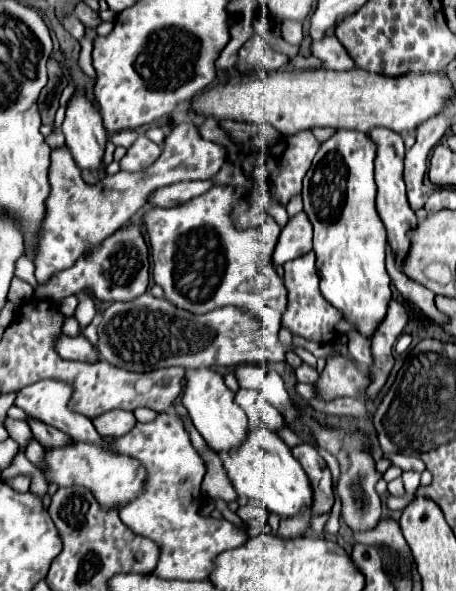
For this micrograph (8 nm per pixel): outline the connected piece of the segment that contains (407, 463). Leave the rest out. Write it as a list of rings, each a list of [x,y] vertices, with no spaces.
[[[393,454],[391,456],[393,464],[399,466],[401,470],[415,470],[415,472],[423,472],[425,470],[425,464],[423,460],[419,458],[413,458],[413,456],[403,456],[403,454]]]

